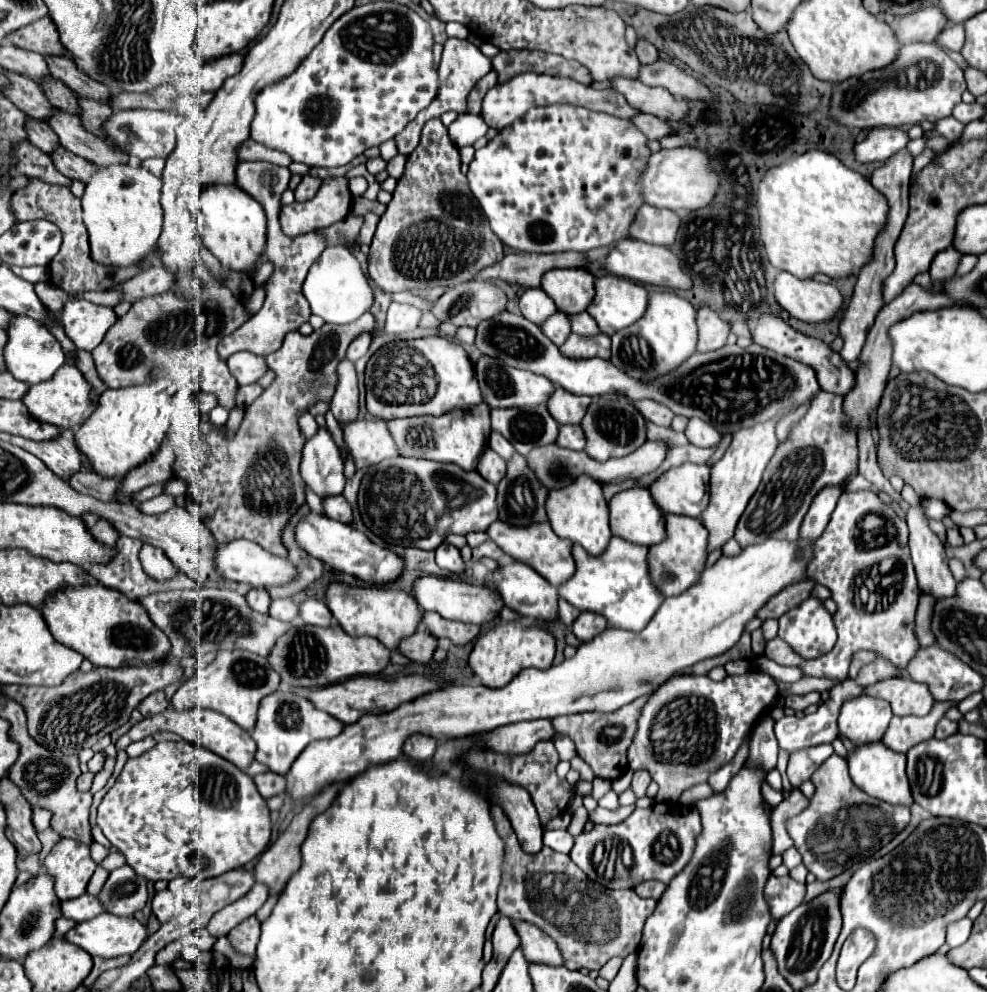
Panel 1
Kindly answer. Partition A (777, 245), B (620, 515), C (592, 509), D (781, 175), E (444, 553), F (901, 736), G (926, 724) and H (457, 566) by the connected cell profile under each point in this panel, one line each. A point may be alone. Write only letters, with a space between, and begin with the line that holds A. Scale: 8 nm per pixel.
A D
B
C
E H
F G

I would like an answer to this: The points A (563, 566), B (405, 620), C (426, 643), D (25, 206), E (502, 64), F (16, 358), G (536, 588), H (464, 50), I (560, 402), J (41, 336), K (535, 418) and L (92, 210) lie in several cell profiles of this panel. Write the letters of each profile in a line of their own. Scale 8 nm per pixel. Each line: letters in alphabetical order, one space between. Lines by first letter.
A
B
C
D
E
F J
G
H
I
K
L

